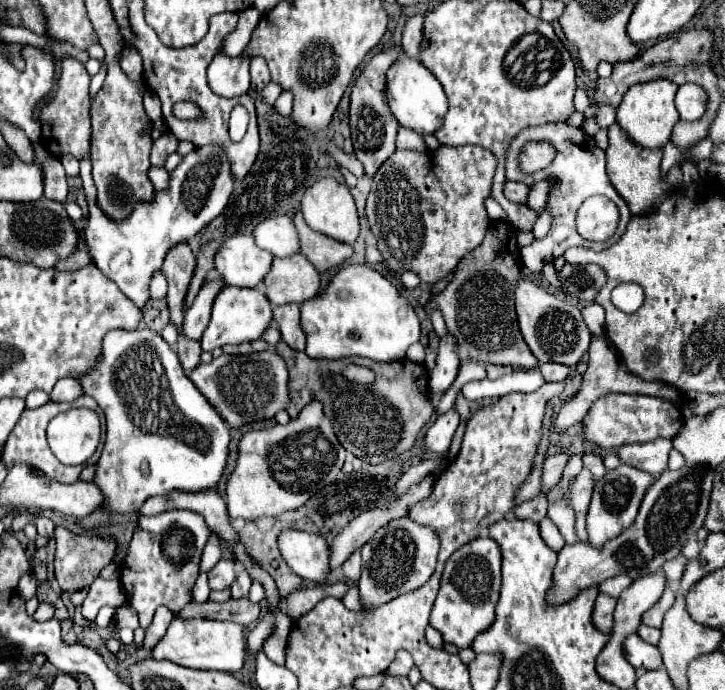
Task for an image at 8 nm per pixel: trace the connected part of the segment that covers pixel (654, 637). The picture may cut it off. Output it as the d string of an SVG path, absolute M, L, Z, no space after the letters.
M641 623L639 629L637 629L637 635L639 635L643 641L647 641L647 643L657 645L657 643L659 643L659 637L661 637L661 631L655 629L655 627L647 627L647 625Z

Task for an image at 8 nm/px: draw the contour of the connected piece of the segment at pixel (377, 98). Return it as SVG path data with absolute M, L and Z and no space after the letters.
M401 47L387 49L379 55L375 55L361 71L355 87L351 89L351 137L357 159L365 167L365 175L373 177L375 171L381 167L381 163L395 151L395 135L397 135L397 119L389 111L389 105L385 103L385 71L395 63L397 55L401 53Z

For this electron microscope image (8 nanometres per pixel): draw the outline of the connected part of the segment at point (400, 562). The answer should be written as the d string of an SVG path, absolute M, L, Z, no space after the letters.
M411 517L391 519L387 525L381 527L381 531L377 531L377 535L373 535L369 543L361 547L361 555L363 555L361 579L359 579L361 601L363 609L373 609L429 581L437 565L439 535L431 527L415 523Z

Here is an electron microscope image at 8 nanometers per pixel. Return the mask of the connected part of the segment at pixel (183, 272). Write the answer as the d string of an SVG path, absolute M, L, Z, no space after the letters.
M177 243L175 247L171 247L171 251L167 251L165 261L163 261L163 273L169 281L169 293L167 293L167 301L169 301L169 309L171 309L171 323L177 325L177 329L181 331L181 323L183 323L183 297L187 293L191 275L193 275L193 267L195 267L195 255L191 253L187 243Z

